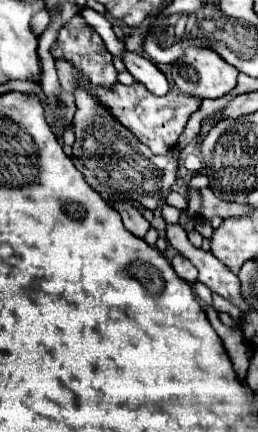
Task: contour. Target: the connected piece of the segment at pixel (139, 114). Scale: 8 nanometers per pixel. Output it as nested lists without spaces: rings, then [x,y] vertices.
[[[134,82],[130,86],[114,84],[112,88],[94,88],[94,86],[86,86],[86,88],[94,90],[94,94],[98,94],[98,98],[102,98],[102,102],[106,102],[106,106],[110,106],[110,110],[114,110],[118,120],[130,132],[134,132],[134,136],[138,140],[148,144],[154,154],[168,154],[170,150],[174,150],[178,136],[182,134],[190,114],[200,108],[198,98],[190,98],[190,96],[178,94],[178,92],[168,92],[166,96],[158,98],[158,96],[150,94],[146,90],[146,86],[142,86],[140,82]]]

